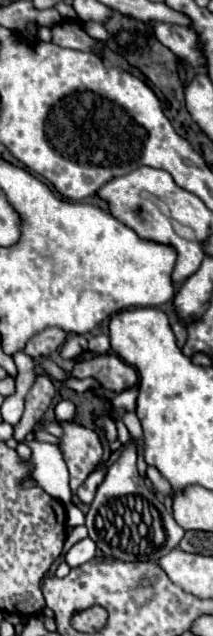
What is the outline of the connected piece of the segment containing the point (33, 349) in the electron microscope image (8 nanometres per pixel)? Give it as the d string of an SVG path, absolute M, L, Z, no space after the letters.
M50 327L50 329L44 329L42 333L34 335L34 337L28 341L24 353L28 353L28 355L34 357L34 359L50 357L50 353L58 351L64 341L66 341L66 331L60 329L60 327Z

